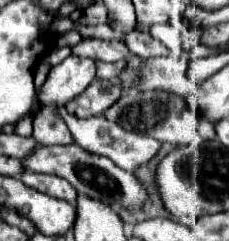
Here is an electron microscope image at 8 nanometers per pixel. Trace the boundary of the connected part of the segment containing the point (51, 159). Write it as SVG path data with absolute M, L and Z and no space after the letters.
M39 144L29 156L21 160L21 164L25 170L31 170L31 172L55 174L55 176L65 178L77 192L89 198L99 198L101 202L109 204L115 212L119 212L121 208L139 208L147 200L145 188L137 182L137 178L131 172L121 170L109 158L91 154L75 144L67 144L67 146L41 146Z

